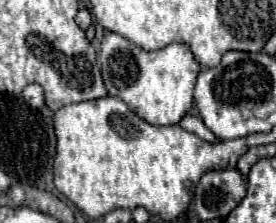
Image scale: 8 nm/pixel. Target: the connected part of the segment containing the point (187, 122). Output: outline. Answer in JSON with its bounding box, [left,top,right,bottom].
[180,114,222,144]

